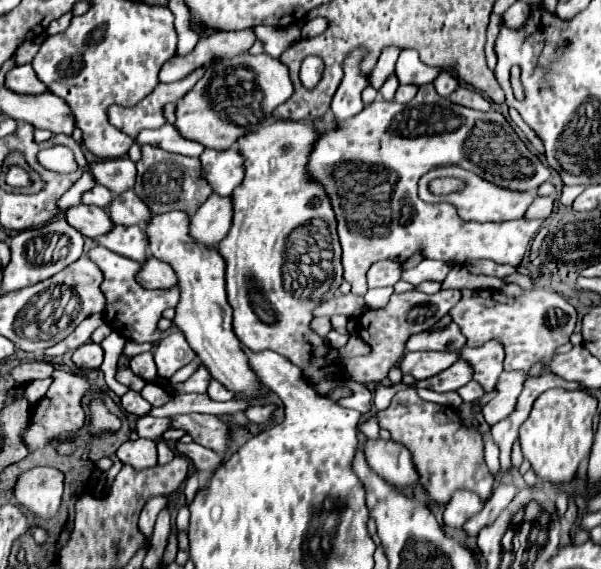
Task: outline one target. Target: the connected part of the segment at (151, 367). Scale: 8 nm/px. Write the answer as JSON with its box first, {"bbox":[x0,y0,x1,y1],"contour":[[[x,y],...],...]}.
{"bbox":[131,352,157,380],"contour":[[[145,352],[145,354],[131,358],[131,370],[137,376],[141,376],[143,380],[155,380],[157,378],[157,366],[153,362],[153,352]]]}

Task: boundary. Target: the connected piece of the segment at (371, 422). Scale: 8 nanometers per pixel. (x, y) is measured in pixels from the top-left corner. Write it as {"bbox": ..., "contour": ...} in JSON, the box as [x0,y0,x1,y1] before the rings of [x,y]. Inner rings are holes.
{"bbox":[359,416,379,438],"contour":[[[371,416],[371,418],[367,418],[367,420],[363,420],[361,424],[359,424],[359,430],[367,436],[367,438],[379,438],[379,426],[377,426],[377,418],[375,416]]]}

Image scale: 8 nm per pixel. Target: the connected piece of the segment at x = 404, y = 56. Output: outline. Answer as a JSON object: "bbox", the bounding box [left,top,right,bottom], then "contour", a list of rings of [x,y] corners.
{"bbox":[395,48,441,86],"contour":[[[411,48],[401,50],[397,66],[395,66],[395,74],[399,76],[399,82],[401,84],[413,84],[413,86],[429,84],[431,80],[435,80],[435,76],[437,76],[439,70],[441,68],[425,66],[419,60],[419,54],[415,50],[411,50]]]}

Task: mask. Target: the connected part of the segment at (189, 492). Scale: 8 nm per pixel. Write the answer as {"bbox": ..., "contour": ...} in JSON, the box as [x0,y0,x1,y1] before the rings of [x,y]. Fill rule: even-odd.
{"bbox":[184,472,200,505],"contour":[[[194,472],[185,480],[185,488],[184,488],[184,494],[186,497],[186,505],[189,505],[196,493],[198,492],[198,489],[200,488],[199,480],[198,480],[198,472]]]}

